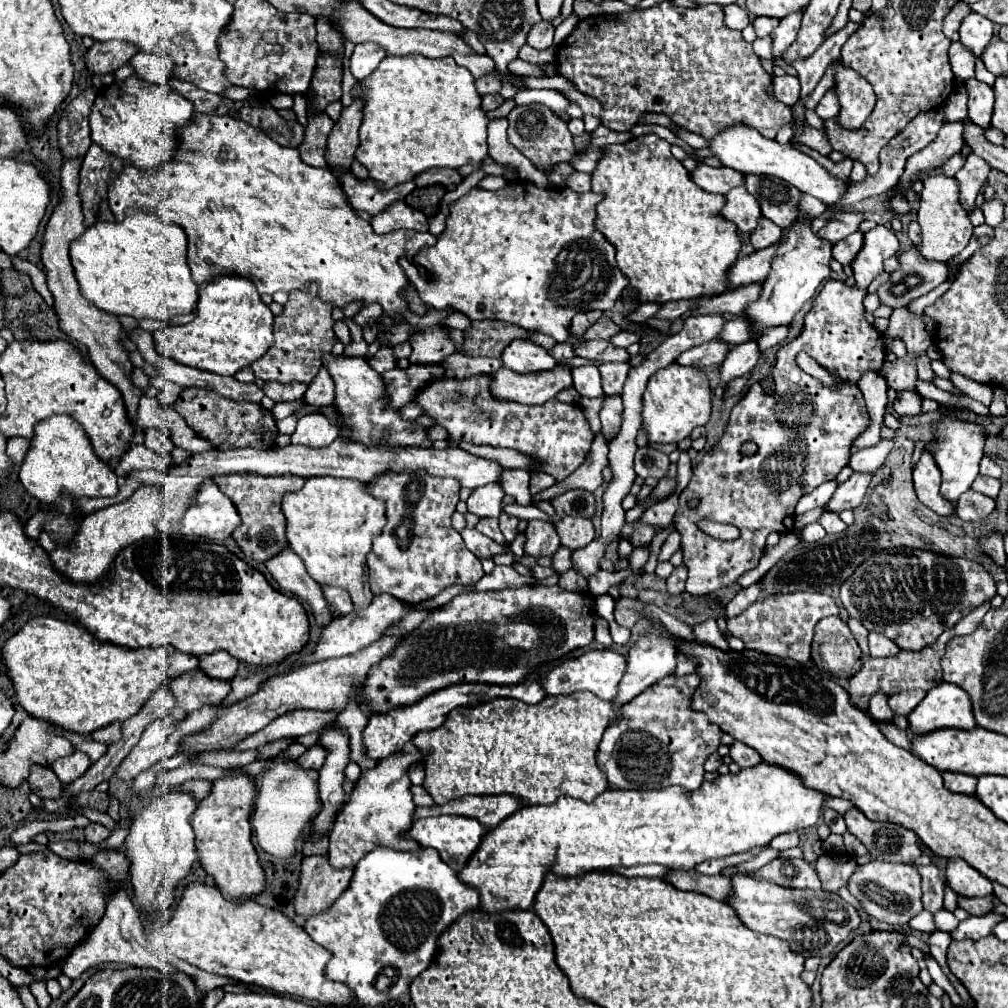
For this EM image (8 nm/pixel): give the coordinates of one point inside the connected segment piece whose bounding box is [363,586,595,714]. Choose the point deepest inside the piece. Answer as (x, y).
(500, 636)

